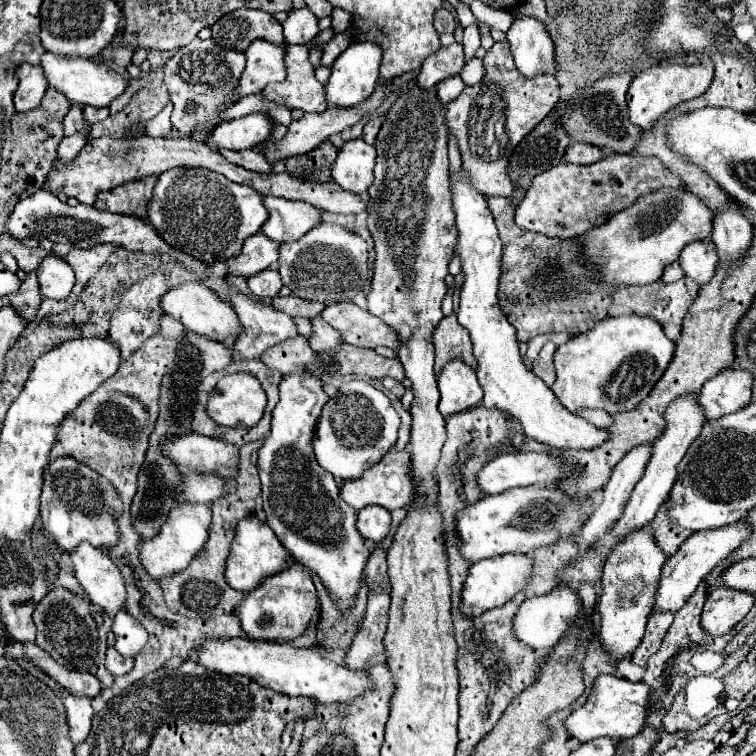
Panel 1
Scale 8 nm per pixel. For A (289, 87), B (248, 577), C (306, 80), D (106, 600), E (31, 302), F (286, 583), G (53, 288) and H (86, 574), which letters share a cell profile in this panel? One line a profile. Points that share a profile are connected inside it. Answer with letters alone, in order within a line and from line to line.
A C
B
D H
E
F
G

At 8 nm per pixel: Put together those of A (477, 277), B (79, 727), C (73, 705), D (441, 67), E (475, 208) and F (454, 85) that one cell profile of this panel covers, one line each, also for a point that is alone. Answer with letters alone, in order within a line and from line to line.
A E
B C
D
F

